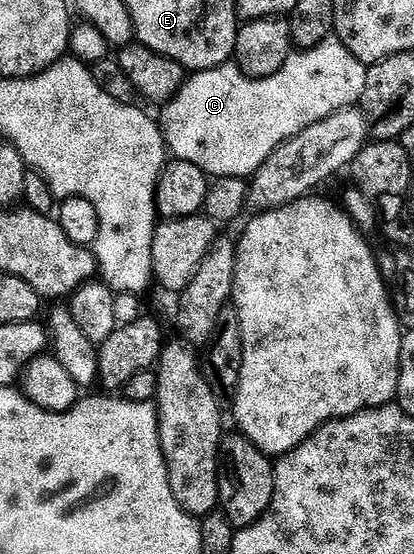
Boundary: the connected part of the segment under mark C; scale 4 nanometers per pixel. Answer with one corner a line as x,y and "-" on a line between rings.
332,38
321,42
321,46
309,48
306,50
296,51
285,62
285,66
275,76
270,76
268,80
252,80
251,77
245,76
240,70
238,64
228,62
222,64
220,68
211,68
208,72
194,73
184,84
183,88
175,96
175,99
166,105
161,127
163,129
163,139
169,145
169,152
175,160
184,160
190,164
196,164
201,171
207,173
208,177
218,178
220,176
241,176
250,178
267,159
277,151
280,146
287,140
292,140
297,134
301,134
309,126
317,122
327,120
334,112
342,112
345,108
358,105
359,99
363,97
365,82
367,81
368,65
362,64
355,55
348,50
337,38

